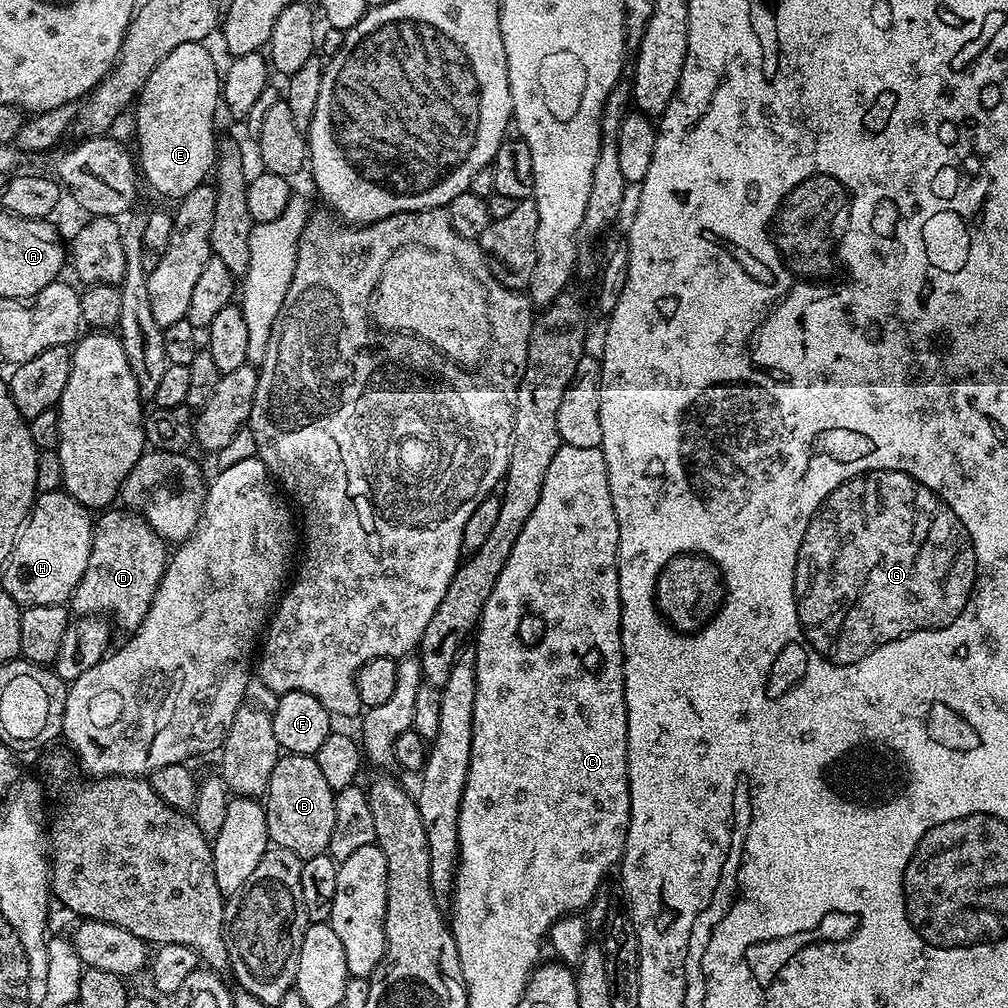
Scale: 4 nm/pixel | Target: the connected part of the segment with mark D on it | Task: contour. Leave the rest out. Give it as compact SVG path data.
M112 506L95 517L90 562L72 592L70 608L77 617L107 614L117 629L125 628L131 634L146 618L164 577L166 544L141 515L121 511Z

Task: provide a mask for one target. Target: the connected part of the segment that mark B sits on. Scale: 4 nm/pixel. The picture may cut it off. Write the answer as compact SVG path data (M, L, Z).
M281 755L262 800L269 841L277 848L290 850L301 861L327 853L330 834L334 834L335 801L336 793L326 786L315 756Z

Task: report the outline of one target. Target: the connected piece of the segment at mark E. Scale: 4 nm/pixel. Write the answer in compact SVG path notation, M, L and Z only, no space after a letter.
M186 42L176 49L170 50L170 54L166 54L166 58L162 58L162 62L158 62L158 66L150 74L150 78L146 78L146 82L142 86L138 99L134 104L134 113L136 112L136 148L138 153L138 168L142 173L143 179L148 179L148 184L160 196L169 196L172 202L179 202L186 194L190 194L190 190L194 190L199 184L205 183L209 179L210 173L216 166L216 149L218 147L218 135L216 136L216 107L219 109L222 104L222 72L216 69L216 60L212 57L212 52L208 49L207 43Z

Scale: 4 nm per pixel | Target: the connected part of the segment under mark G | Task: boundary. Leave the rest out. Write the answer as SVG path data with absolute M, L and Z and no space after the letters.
M860 468L860 472L852 472L852 476L844 476L844 480L836 480L836 484L832 484L832 488L828 488L828 492L824 492L824 496L820 496L820 504L816 504L816 508L812 508L812 513L806 519L808 524L804 524L804 532L800 532L800 544L796 544L796 553L794 553L792 559L792 612L796 612L796 628L800 632L800 641L808 648L808 652L812 652L812 656L816 656L816 660L829 660L831 664L838 666L853 664L862 658L866 658L866 654L870 654L878 646L882 646L891 640L908 636L912 632L925 632L931 628L950 626L950 622L954 622L954 618L958 618L958 614L962 614L962 610L968 605L968 600L972 596L972 589L976 586L976 551L972 545L970 534L966 530L966 526L962 526L962 518L958 518L958 514L954 514L954 510L950 510L948 503L930 485L924 484L924 480L920 480L920 476L915 476L913 472L907 472L905 468Z

